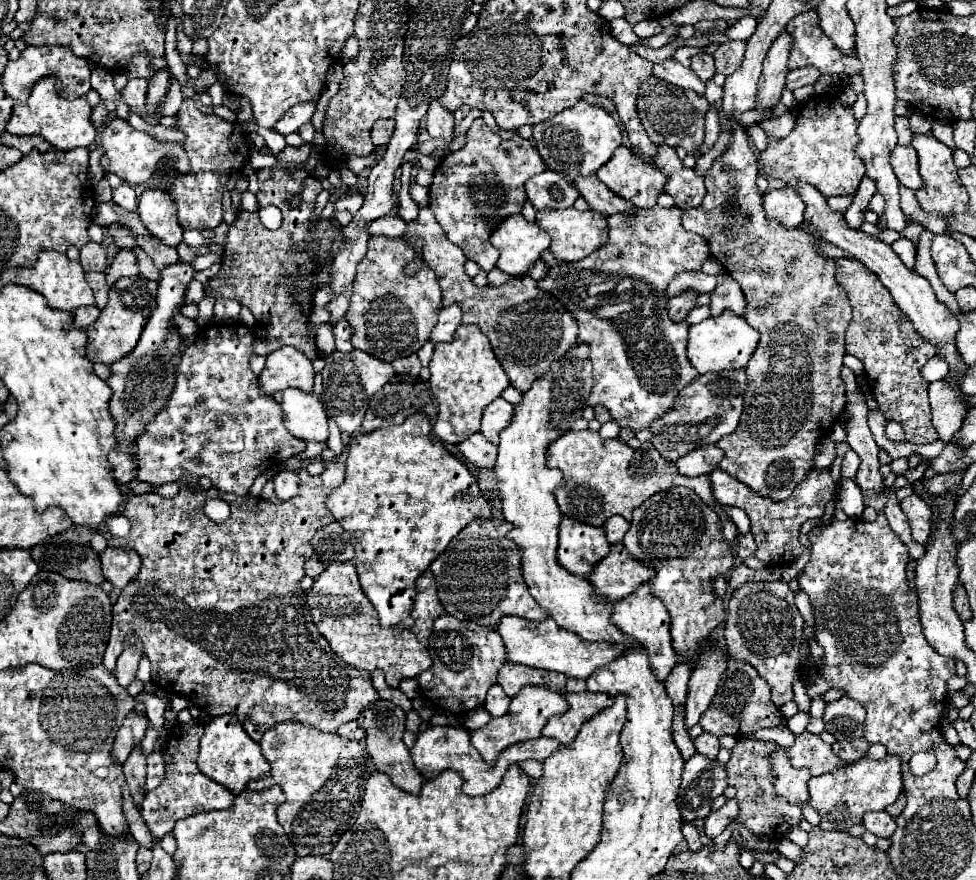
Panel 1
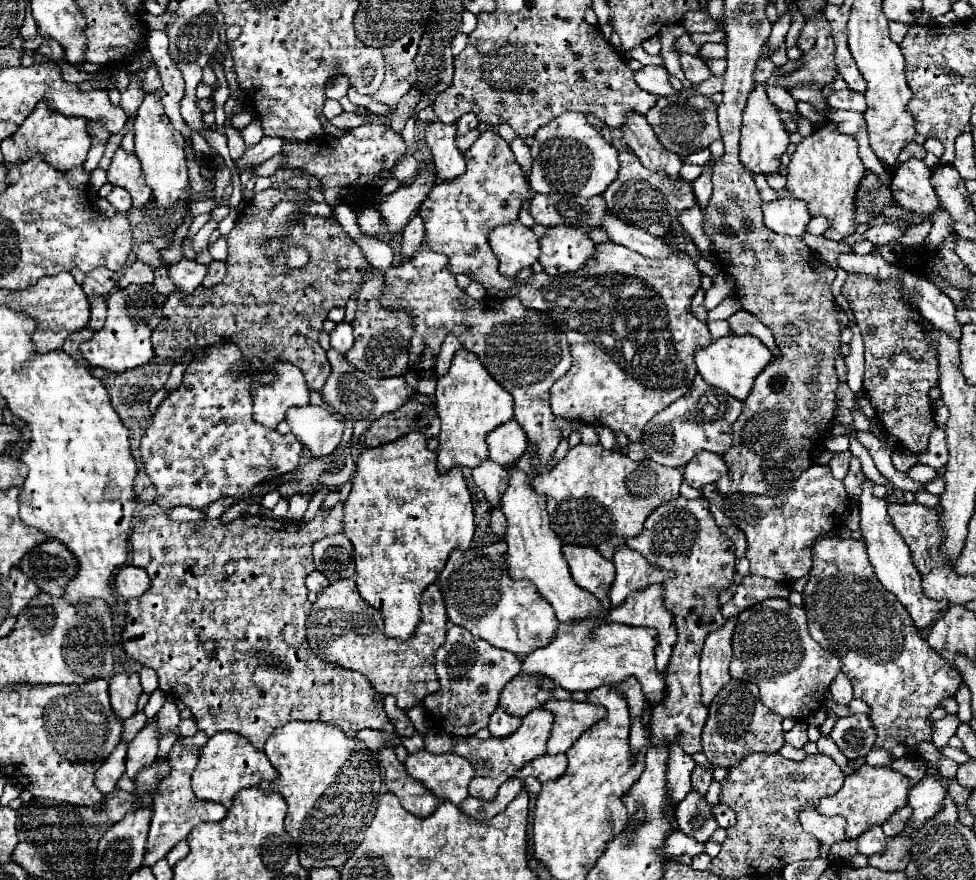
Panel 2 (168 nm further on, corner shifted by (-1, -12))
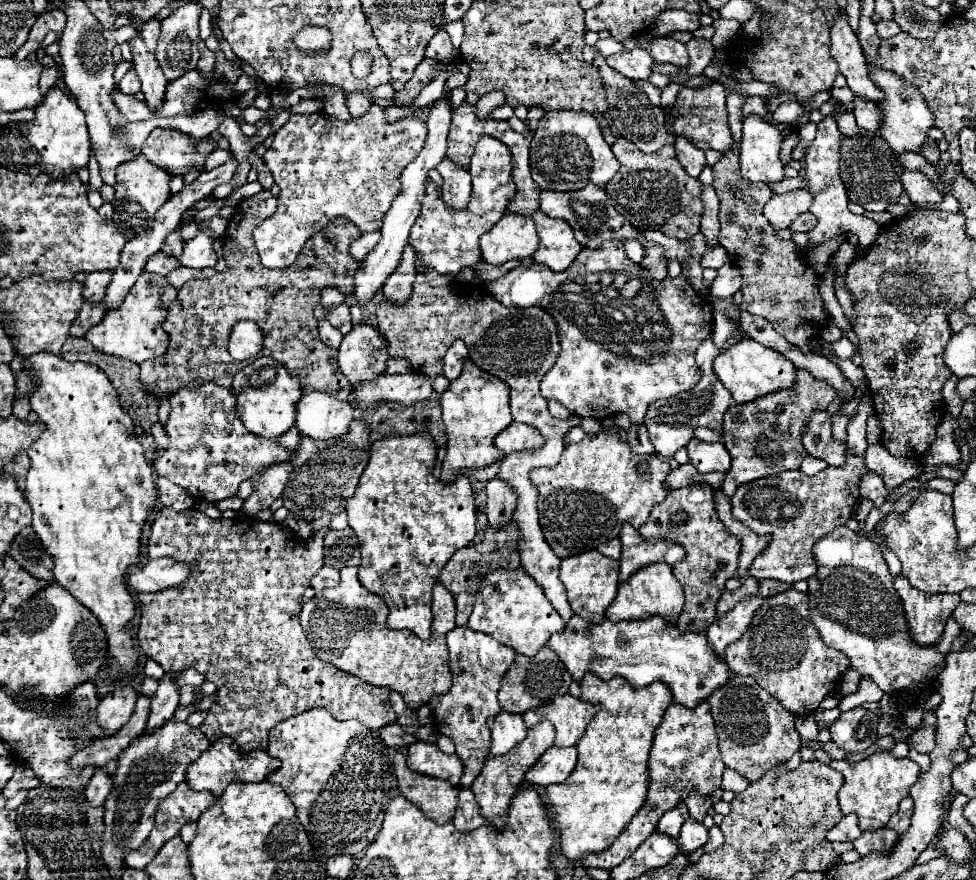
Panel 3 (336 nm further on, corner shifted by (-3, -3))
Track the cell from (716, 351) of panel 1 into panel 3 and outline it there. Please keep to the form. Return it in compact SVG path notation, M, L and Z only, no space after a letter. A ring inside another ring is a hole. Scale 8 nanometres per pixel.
M742 337L726 351L720 351L714 357L714 371L718 379L724 383L724 387L732 393L736 403L748 403L760 395L768 395L770 391L792 387L794 383L794 365L788 359L784 359L784 355L756 343L750 337Z

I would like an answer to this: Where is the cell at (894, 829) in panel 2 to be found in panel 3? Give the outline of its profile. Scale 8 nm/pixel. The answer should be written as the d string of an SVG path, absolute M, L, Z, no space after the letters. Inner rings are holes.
M912 797L902 799L898 813L896 813L896 815L892 815L892 819L888 821L888 825L886 825L886 827L894 829L896 833L904 833L904 831L908 829L908 825L910 825L912 811L914 811L914 801L912 801Z

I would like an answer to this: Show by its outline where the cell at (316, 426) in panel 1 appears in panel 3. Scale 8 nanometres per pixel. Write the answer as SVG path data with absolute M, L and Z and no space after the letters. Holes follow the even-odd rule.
M308 393L302 395L302 399L296 403L296 427L302 435L308 435L312 439L338 439L348 431L348 425L352 421L352 407L348 401L338 401L332 395L324 393Z

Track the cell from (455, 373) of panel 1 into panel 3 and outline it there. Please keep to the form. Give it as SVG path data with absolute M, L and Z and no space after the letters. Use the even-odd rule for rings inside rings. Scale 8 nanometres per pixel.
M470 359L464 361L460 377L450 381L448 389L442 393L442 421L446 425L446 457L442 463L442 483L450 483L462 469L480 469L490 465L496 459L502 459L504 453L494 447L494 437L512 423L510 413L510 387L482 371Z

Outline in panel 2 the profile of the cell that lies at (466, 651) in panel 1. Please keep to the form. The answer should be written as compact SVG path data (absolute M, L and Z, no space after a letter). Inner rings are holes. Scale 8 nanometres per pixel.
M450 626L446 644L436 652L436 674L440 692L428 696L424 706L438 724L476 724L476 728L460 728L460 734L450 736L474 736L480 728L488 726L490 716L498 708L498 696L502 688L522 670L522 660L512 652L498 650L492 644L472 636L464 628Z

